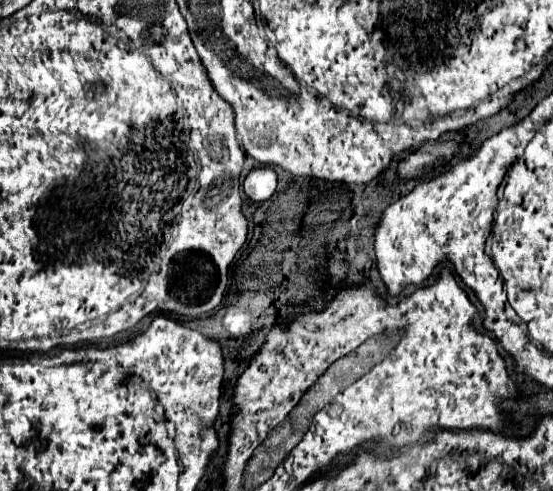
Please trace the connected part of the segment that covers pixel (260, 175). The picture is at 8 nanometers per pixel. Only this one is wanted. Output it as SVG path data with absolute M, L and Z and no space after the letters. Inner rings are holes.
M271 167L251 169L243 179L243 191L253 201L265 201L275 193L277 173Z

